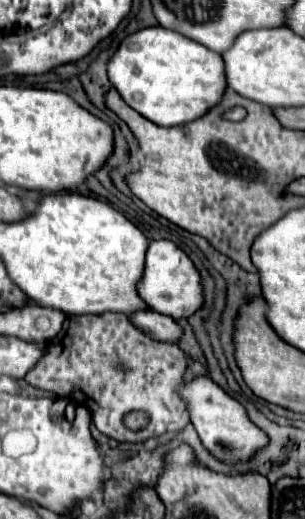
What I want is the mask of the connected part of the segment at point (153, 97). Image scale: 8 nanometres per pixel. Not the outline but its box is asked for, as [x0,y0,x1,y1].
[107,26,227,126]

